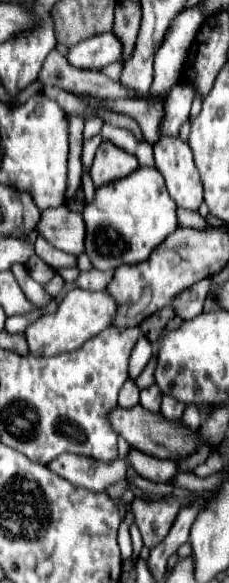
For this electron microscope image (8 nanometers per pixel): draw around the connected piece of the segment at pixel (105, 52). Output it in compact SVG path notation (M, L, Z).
M101 33L97 37L85 39L71 47L67 59L71 65L81 69L103 69L123 57L123 43L115 33Z

